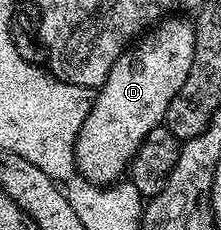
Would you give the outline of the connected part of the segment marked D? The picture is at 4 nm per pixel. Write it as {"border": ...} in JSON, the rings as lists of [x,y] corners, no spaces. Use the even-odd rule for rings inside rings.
{"border":[[[167,17],[149,28],[137,42],[126,48],[116,65],[112,65],[104,85],[97,88],[88,117],[74,142],[74,163],[78,167],[78,174],[90,183],[109,185],[119,182],[127,174],[136,149],[140,149],[151,129],[165,120],[172,97],[176,97],[176,93],[180,93],[180,85],[188,81],[196,53],[196,33],[194,23],[186,19],[189,18]]]}

